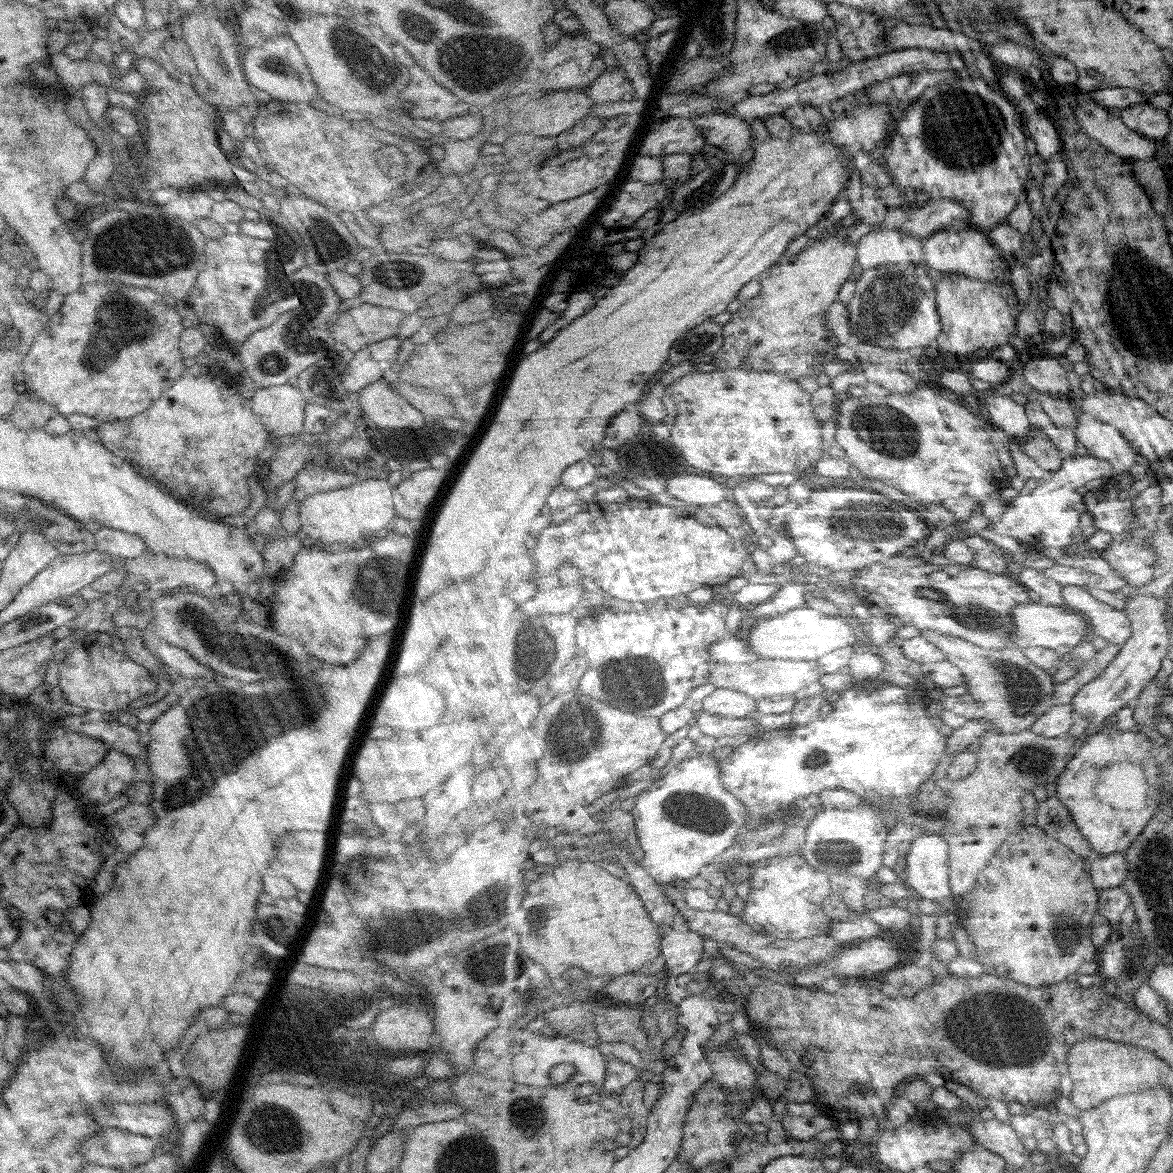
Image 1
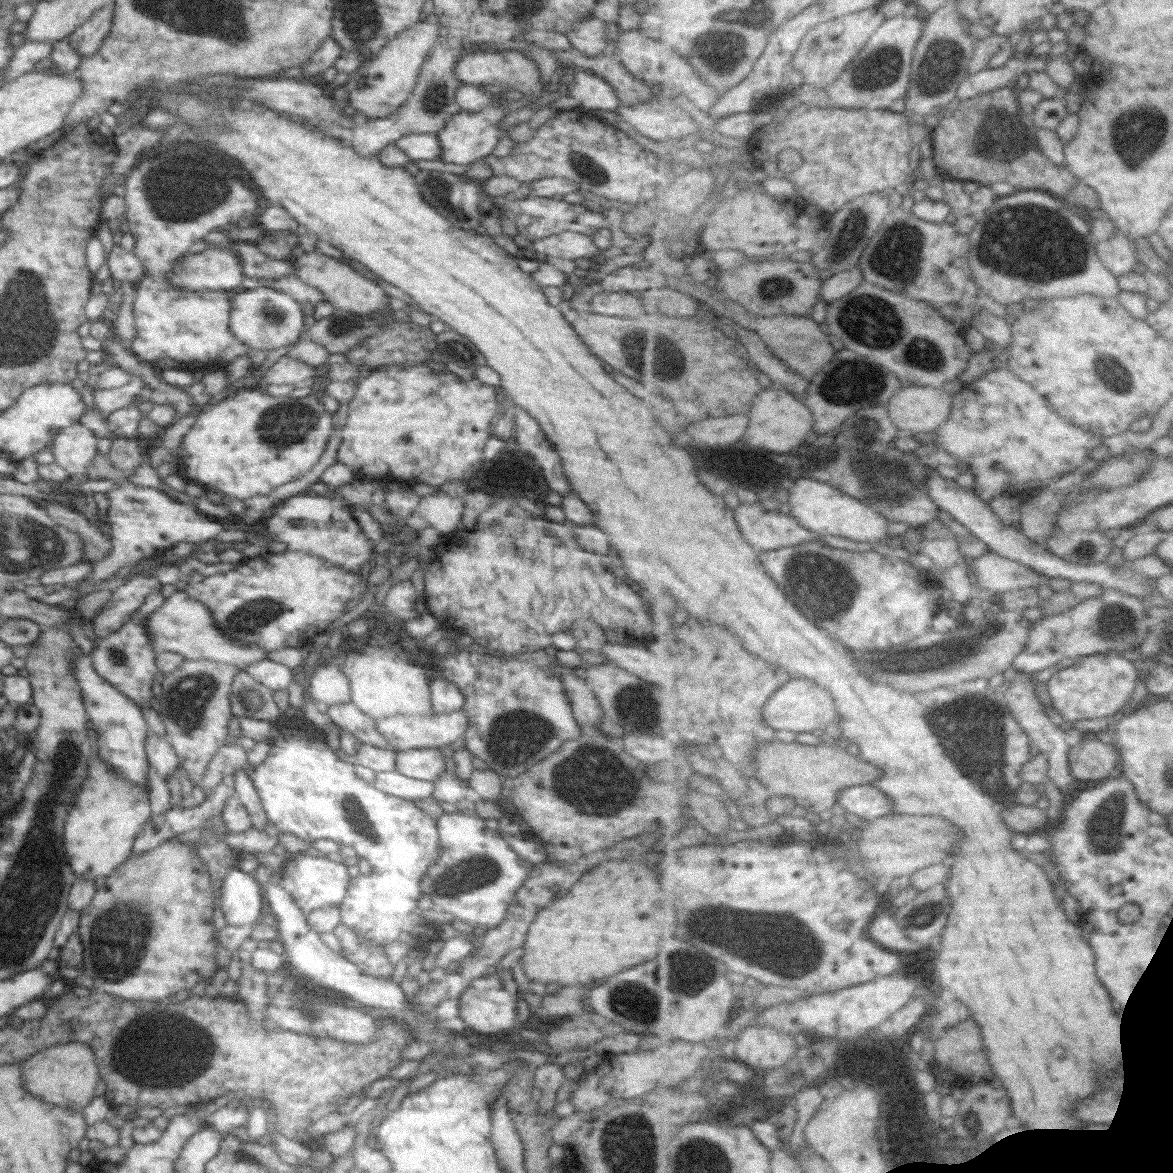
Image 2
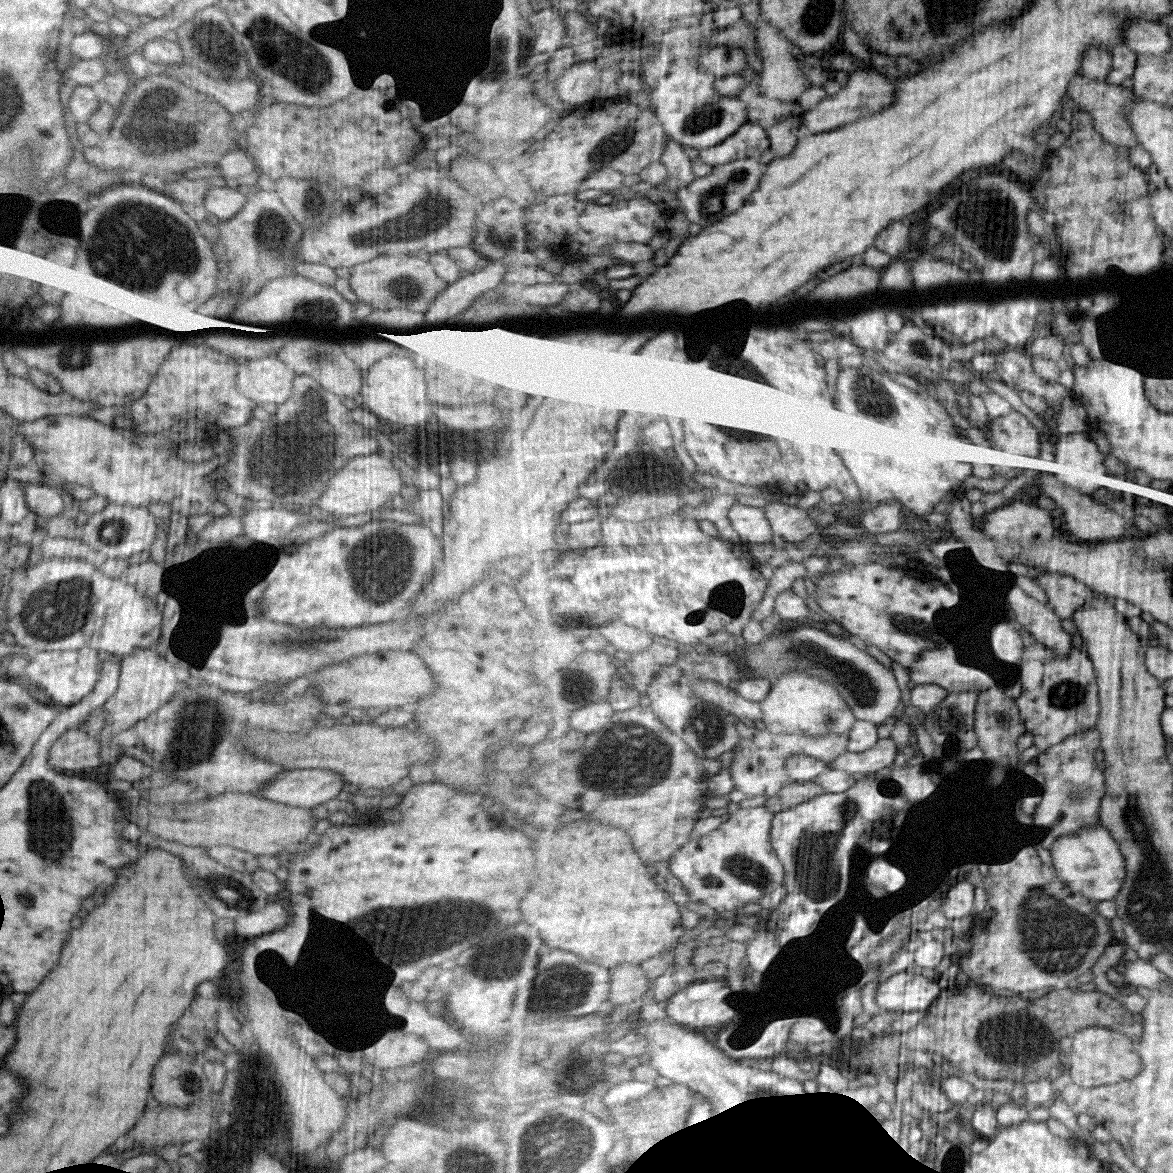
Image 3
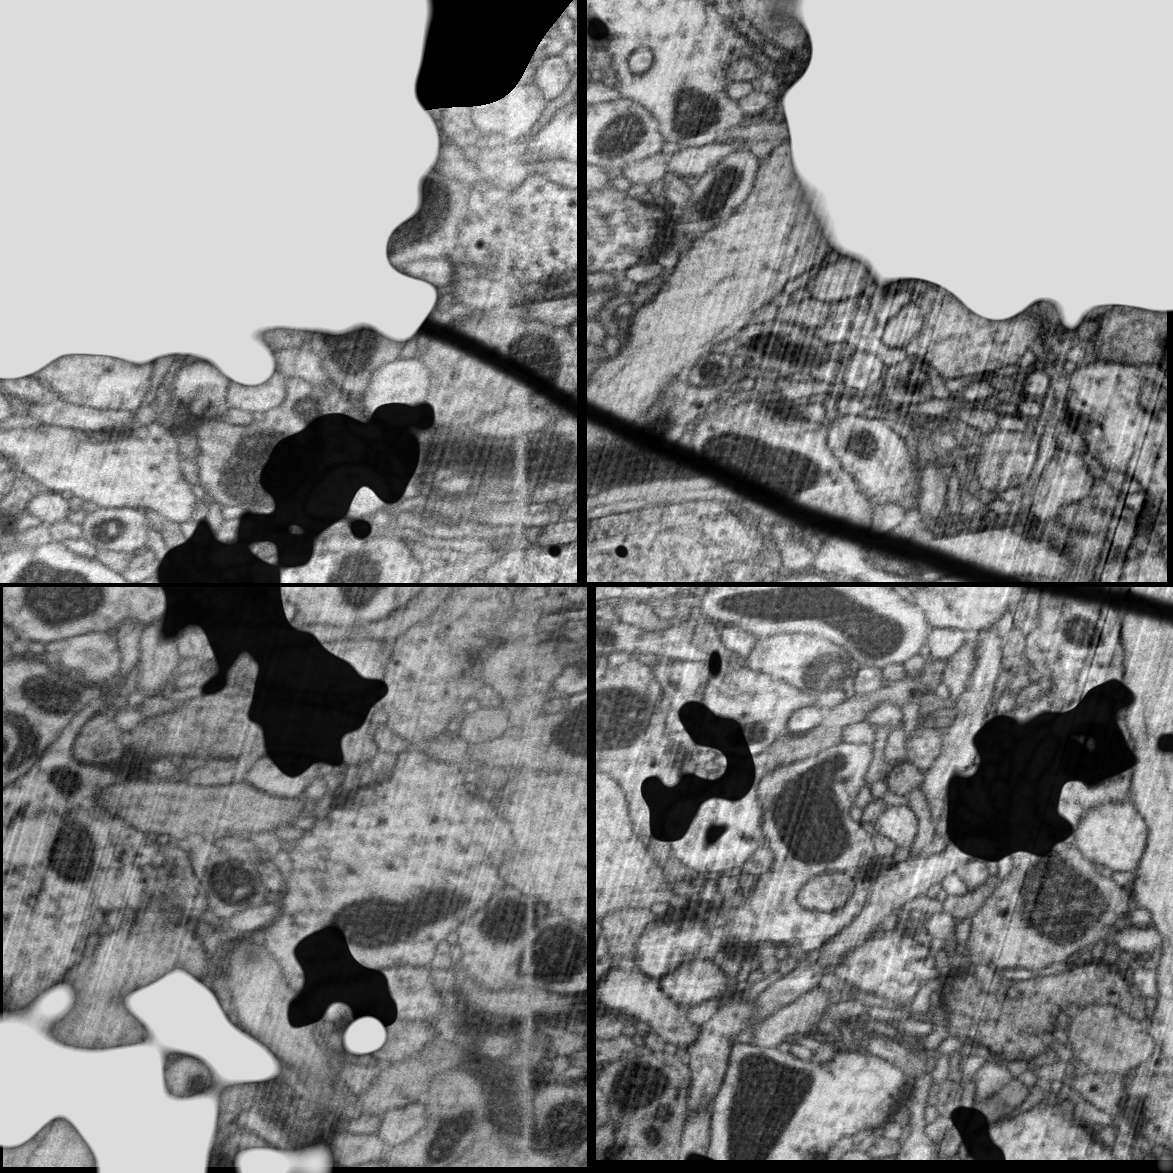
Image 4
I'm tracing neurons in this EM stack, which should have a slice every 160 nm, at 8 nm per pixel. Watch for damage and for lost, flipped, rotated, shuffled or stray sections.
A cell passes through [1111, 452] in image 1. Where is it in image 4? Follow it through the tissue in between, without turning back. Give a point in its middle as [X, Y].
[1065, 479]

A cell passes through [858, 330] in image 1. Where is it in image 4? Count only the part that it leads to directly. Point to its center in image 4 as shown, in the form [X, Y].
[899, 333]

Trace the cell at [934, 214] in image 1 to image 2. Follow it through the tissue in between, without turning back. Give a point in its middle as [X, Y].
[254, 266]

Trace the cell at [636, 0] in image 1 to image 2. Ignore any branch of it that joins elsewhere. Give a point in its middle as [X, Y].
[587, 38]

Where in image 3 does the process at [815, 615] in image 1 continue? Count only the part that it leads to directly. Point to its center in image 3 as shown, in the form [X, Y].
[800, 704]

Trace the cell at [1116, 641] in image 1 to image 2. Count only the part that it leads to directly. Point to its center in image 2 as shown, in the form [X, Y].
[130, 593]

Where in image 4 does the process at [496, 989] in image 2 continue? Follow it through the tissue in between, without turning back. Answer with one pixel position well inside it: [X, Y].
[700, 980]

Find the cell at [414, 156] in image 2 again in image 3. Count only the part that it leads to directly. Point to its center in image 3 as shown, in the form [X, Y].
[753, 140]

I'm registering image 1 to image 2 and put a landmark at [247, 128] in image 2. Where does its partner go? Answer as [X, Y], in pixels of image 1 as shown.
[903, 78]

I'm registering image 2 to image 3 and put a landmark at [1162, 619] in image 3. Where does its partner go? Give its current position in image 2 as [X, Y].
[16, 591]

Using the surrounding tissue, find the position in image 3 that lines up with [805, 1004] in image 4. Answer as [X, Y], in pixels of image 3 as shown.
[808, 1029]

